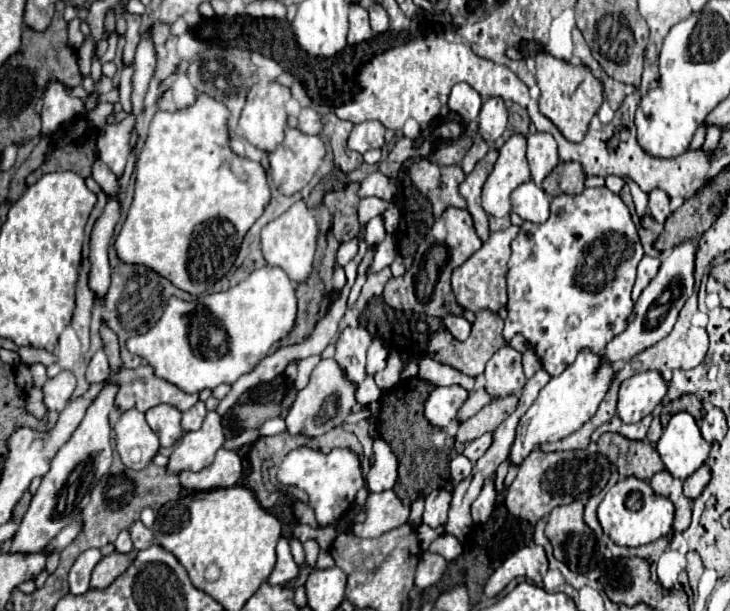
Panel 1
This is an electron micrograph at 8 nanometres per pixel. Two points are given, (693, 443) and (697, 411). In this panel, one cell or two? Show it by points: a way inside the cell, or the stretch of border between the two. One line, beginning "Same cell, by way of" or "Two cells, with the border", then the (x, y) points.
Two cells, with the border (664, 427), (679, 412), (688, 412), (698, 421)

